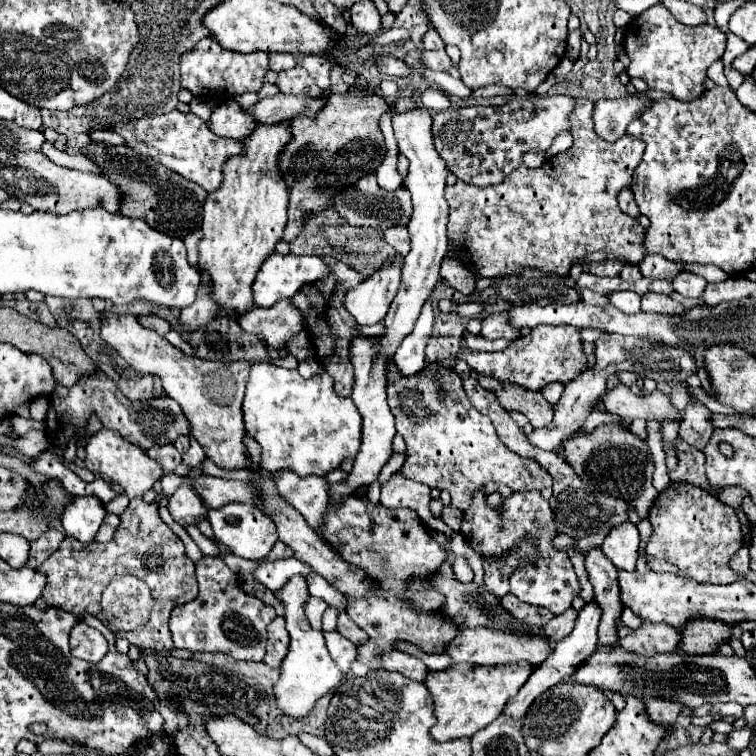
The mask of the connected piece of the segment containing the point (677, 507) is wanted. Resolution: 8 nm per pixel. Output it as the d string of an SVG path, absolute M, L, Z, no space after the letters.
M674 482L658 494L648 520L652 524L652 536L646 546L646 554L650 558L674 564L682 576L696 582L728 584L740 578L740 574L728 564L744 540L740 520L736 518L736 510L732 506L720 502L700 486Z

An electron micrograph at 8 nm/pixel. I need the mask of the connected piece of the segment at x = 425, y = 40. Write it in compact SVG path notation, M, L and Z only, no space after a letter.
M428 28L428 32L422 36L422 46L424 50L438 50L438 48L444 48L444 42L440 38L440 34L436 34L436 28Z

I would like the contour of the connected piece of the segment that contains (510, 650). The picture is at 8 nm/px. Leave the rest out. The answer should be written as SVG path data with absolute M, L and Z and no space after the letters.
M458 630L456 638L448 642L444 652L452 658L452 662L472 662L472 664L504 664L528 660L532 664L540 664L552 652L552 646L544 642L544 638L520 638L520 634L500 634L498 630Z

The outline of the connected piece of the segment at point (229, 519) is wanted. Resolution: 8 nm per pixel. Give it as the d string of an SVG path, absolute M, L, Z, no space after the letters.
M228 504L218 510L210 510L208 522L214 530L216 540L226 544L232 550L232 554L242 556L242 558L264 558L272 550L274 542L278 540L278 532L276 532L276 526L271 518L252 506Z

